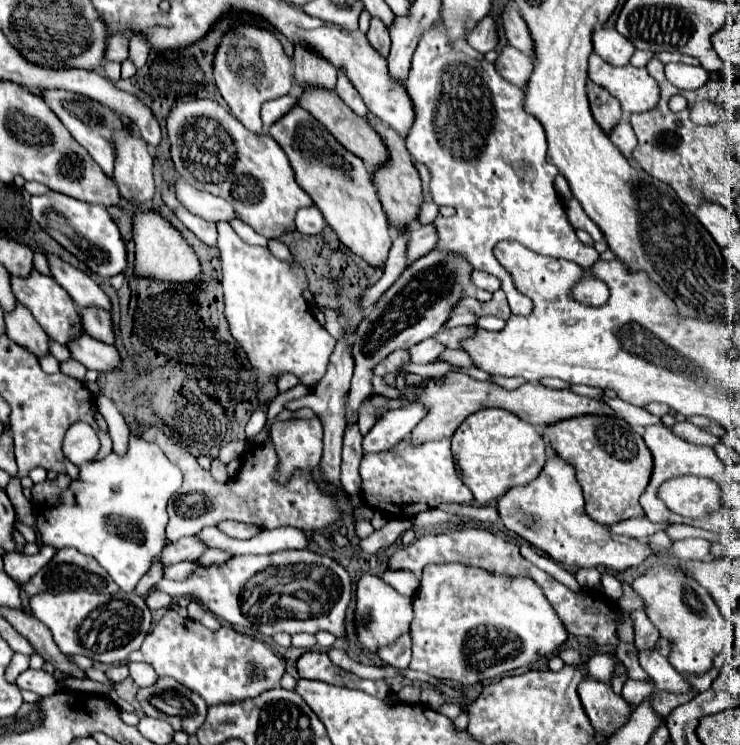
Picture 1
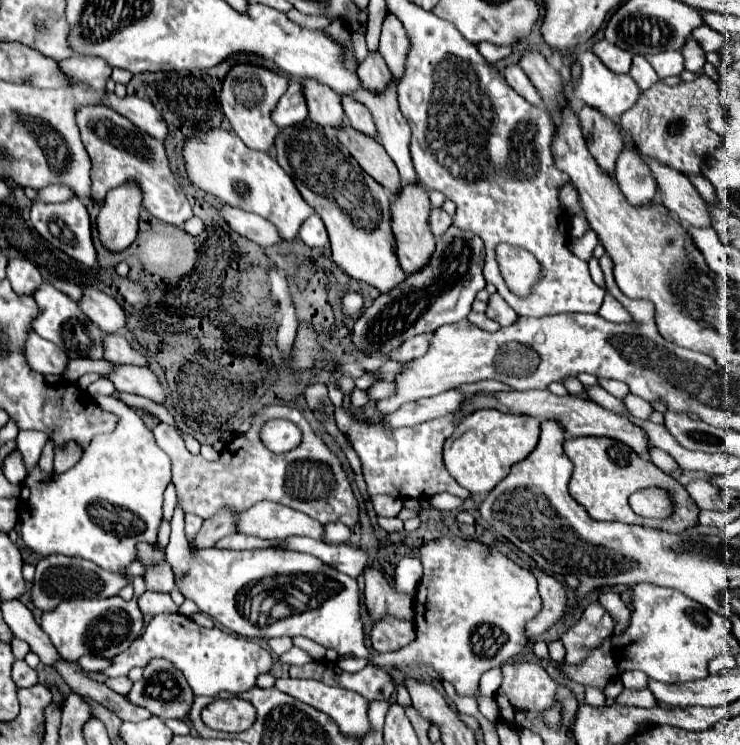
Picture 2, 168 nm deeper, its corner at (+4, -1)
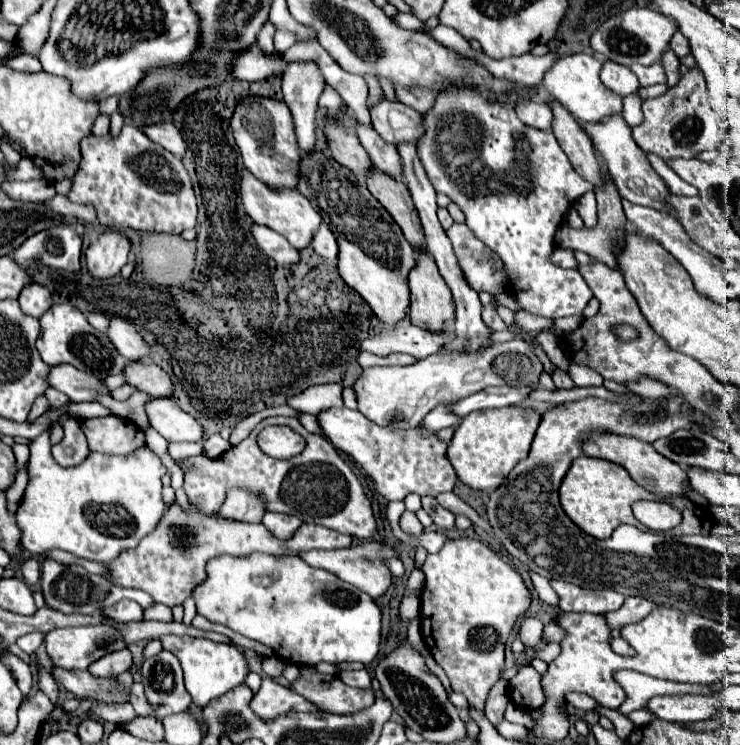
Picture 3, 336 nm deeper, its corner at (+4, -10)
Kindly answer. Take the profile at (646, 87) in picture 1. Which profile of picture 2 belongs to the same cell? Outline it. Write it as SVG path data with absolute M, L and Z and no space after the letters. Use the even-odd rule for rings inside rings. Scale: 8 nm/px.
M592 51L576 53L574 57L564 59L564 67L560 69L560 75L564 77L564 81L570 81L568 65L570 65L572 59L576 59L576 61L582 65L582 75L580 75L578 83L572 85L572 93L574 93L576 99L580 99L580 101L584 101L586 105L602 111L606 117L610 117L610 119L614 119L614 121L618 121L622 113L626 113L628 109L632 109L632 107L636 105L636 101L638 101L638 97L640 97L642 91L640 91L640 87L632 81L632 77L630 77L628 73L624 75L624 73L614 73L614 71L610 71L608 67L602 65L602 61L600 61Z

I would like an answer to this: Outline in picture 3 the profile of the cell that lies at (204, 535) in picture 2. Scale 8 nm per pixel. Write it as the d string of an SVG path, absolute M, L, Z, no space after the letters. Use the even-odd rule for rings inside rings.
M232 488L226 494L226 502L220 508L220 514L226 518L236 518L240 522L262 522L266 512L264 498L260 494L252 494L244 488Z

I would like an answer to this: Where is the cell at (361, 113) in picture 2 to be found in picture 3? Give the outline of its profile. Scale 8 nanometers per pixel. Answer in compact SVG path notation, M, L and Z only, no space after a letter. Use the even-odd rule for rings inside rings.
M356 124L356 134L362 142L362 146L366 148L366 152L370 154L374 166L388 174L390 178L394 180L404 180L402 176L402 162L400 162L400 154L396 150L396 146L388 146L378 134L374 128L370 126L362 126L362 124Z

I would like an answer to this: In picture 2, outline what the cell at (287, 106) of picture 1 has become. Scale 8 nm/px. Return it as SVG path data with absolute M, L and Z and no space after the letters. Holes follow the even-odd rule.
M290 79L288 91L272 111L272 121L276 121L276 125L280 127L288 127L302 123L306 117L308 117L308 109L306 109L306 99L302 95L300 79Z

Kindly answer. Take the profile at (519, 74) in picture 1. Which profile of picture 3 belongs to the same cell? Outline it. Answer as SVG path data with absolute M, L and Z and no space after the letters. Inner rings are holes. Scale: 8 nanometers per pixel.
M522 98L522 102L516 106L516 114L526 126L532 126L538 130L550 130L552 128L554 114L552 114L550 106L544 102L530 102L530 100Z

